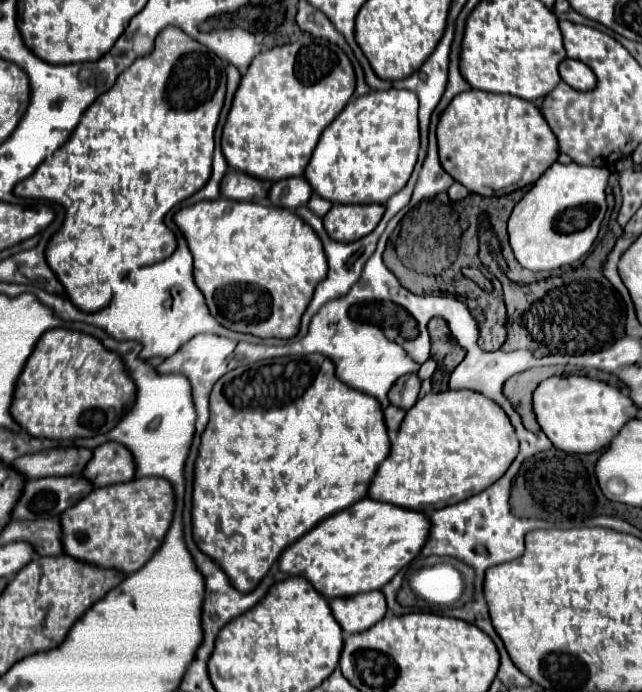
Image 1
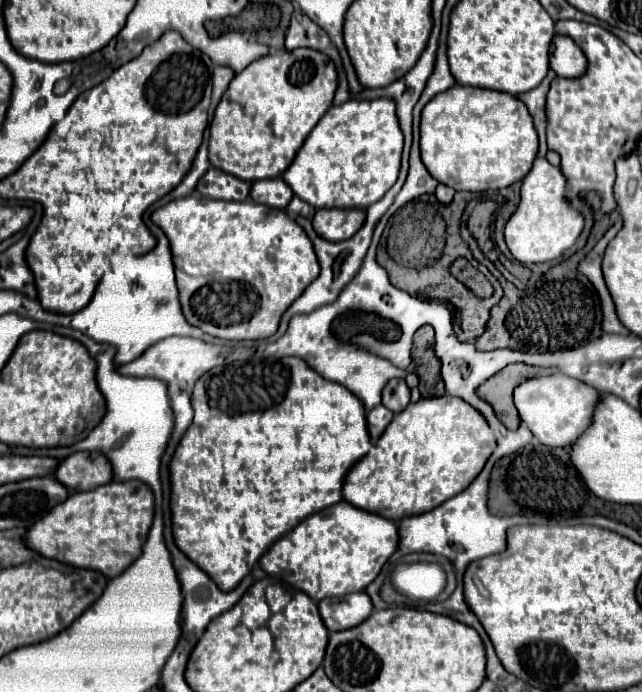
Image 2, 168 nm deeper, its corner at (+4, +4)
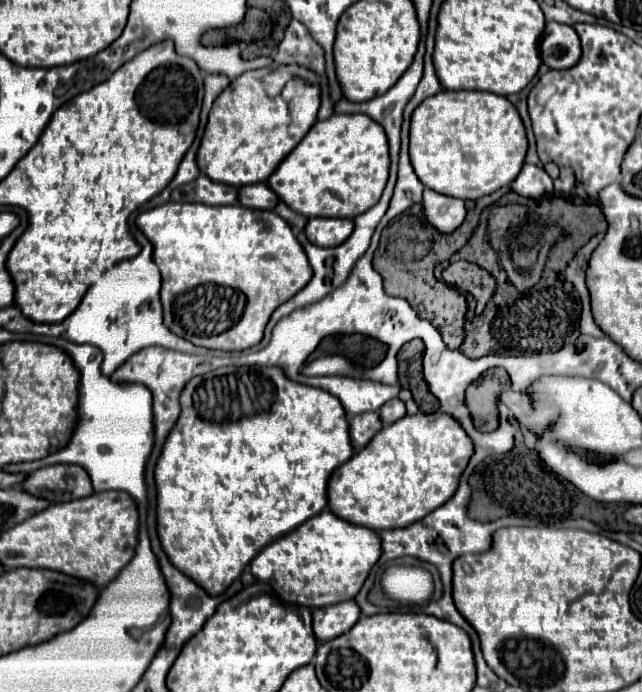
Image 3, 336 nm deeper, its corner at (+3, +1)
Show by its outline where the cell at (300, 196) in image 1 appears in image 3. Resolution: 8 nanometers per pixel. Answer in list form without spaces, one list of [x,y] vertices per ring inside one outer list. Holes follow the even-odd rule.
[[[251,184],[239,188],[239,204],[247,208],[259,208],[259,210],[273,210],[279,200],[273,190],[269,190],[267,184]]]

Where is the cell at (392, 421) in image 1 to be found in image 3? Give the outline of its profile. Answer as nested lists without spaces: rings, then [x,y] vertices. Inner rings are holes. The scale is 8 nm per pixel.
[[[365,412],[365,414],[353,416],[349,420],[349,432],[351,432],[351,442],[355,452],[363,450],[381,428],[383,428],[383,422],[379,418],[379,412]]]

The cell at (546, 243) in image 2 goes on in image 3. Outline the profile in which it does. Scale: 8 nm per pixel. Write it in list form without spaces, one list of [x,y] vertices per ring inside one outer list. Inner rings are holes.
[[[525,164],[521,174],[513,180],[511,188],[519,196],[539,198],[539,196],[553,194],[553,180],[549,178],[549,174],[543,168],[535,166],[535,164]]]

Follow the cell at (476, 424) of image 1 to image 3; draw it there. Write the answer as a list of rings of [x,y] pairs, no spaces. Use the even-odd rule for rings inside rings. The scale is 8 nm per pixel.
[[[419,412],[415,416],[403,416],[401,420],[385,426],[381,434],[365,446],[365,450],[359,450],[345,462],[345,466],[339,466],[333,472],[329,478],[329,510],[347,522],[361,524],[377,532],[387,528],[405,528],[431,514],[457,492],[461,474],[465,472],[471,454],[475,454],[473,440],[465,436],[465,430],[461,430],[461,424],[451,414]]]

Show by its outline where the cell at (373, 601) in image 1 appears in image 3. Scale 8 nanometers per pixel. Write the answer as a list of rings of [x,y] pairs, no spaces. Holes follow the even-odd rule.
[[[355,600],[339,602],[337,606],[323,606],[313,610],[313,630],[317,640],[331,640],[349,632],[361,616]]]

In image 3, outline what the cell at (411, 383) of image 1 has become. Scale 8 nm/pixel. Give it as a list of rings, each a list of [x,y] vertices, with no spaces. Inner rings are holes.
[[[393,398],[393,400],[389,400],[387,404],[381,406],[383,424],[393,424],[393,422],[397,422],[403,416],[405,416],[405,402],[399,400],[399,398]]]

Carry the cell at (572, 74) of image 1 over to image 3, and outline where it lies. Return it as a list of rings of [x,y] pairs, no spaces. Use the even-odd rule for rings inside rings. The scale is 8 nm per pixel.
[[[547,22],[539,52],[541,52],[541,60],[549,68],[553,68],[553,70],[571,68],[581,58],[579,36],[571,26]]]

